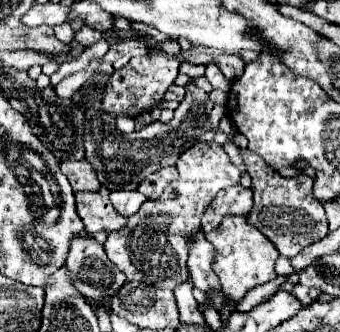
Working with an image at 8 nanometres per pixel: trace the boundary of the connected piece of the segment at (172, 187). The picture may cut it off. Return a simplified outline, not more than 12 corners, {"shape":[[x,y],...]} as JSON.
{"shape":[[215,141],[103,249],[127,281],[175,289],[213,197],[241,181]]}

